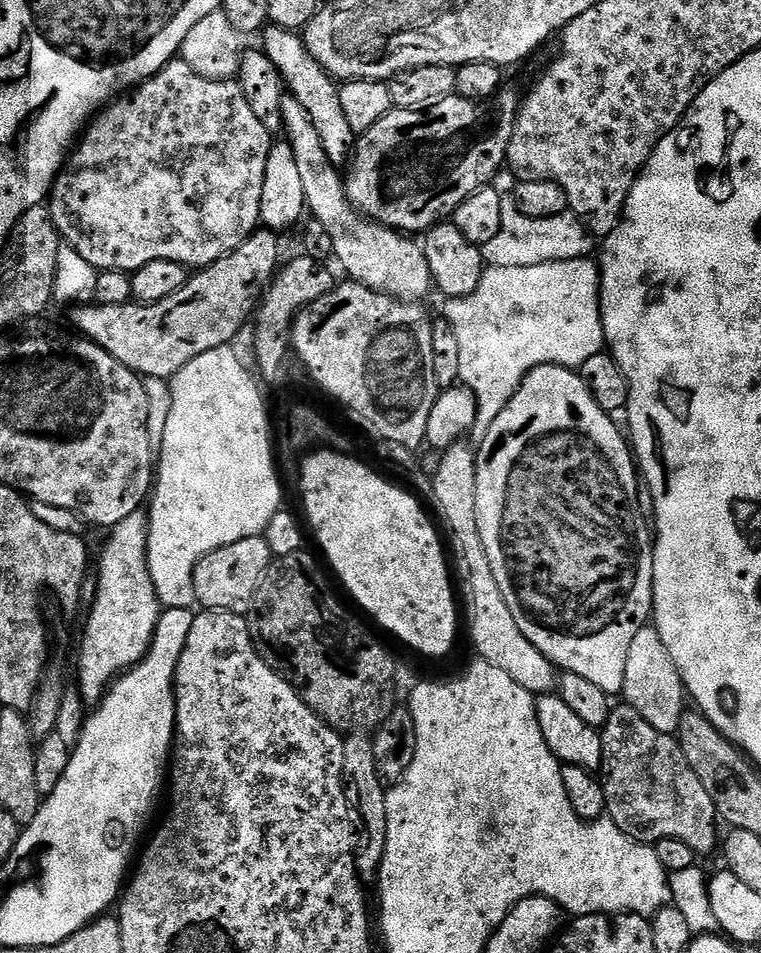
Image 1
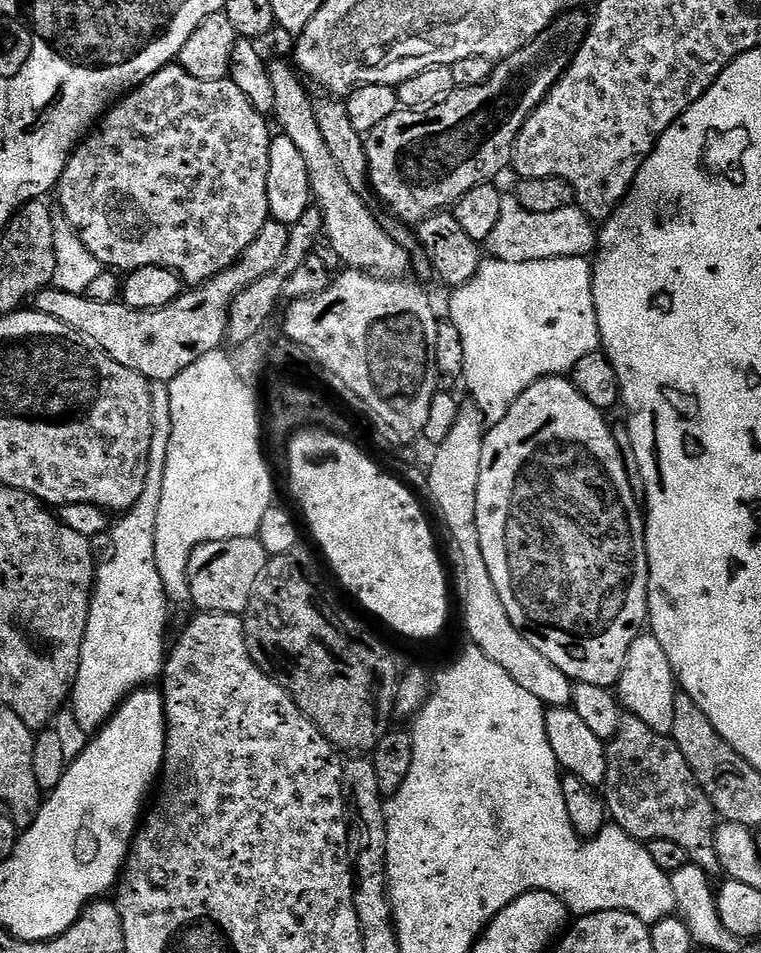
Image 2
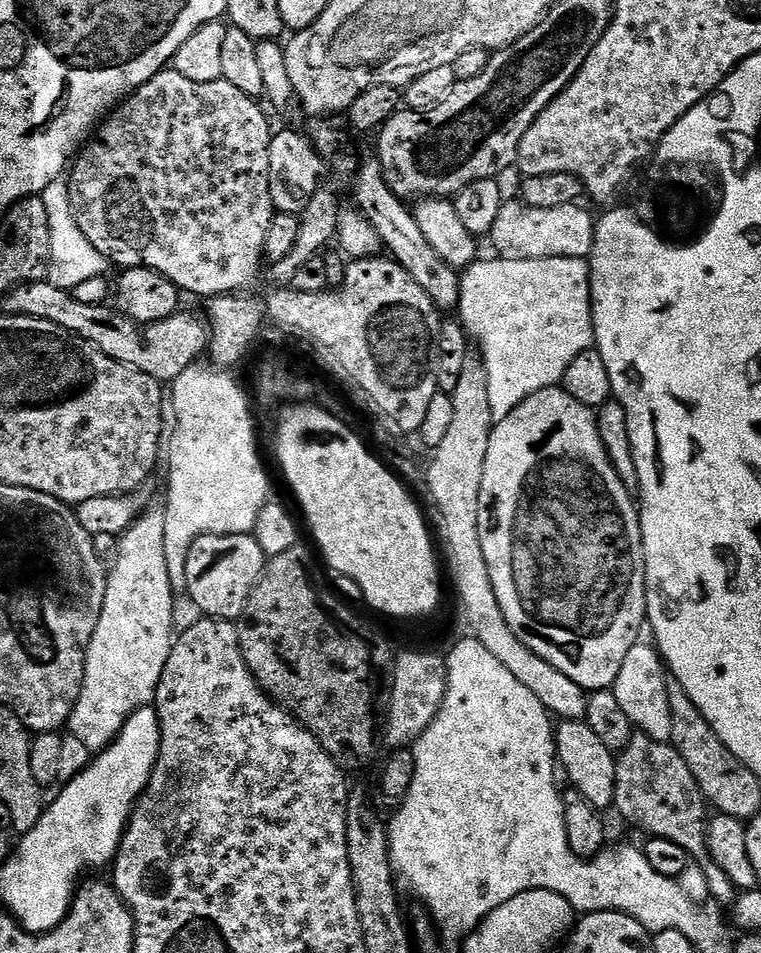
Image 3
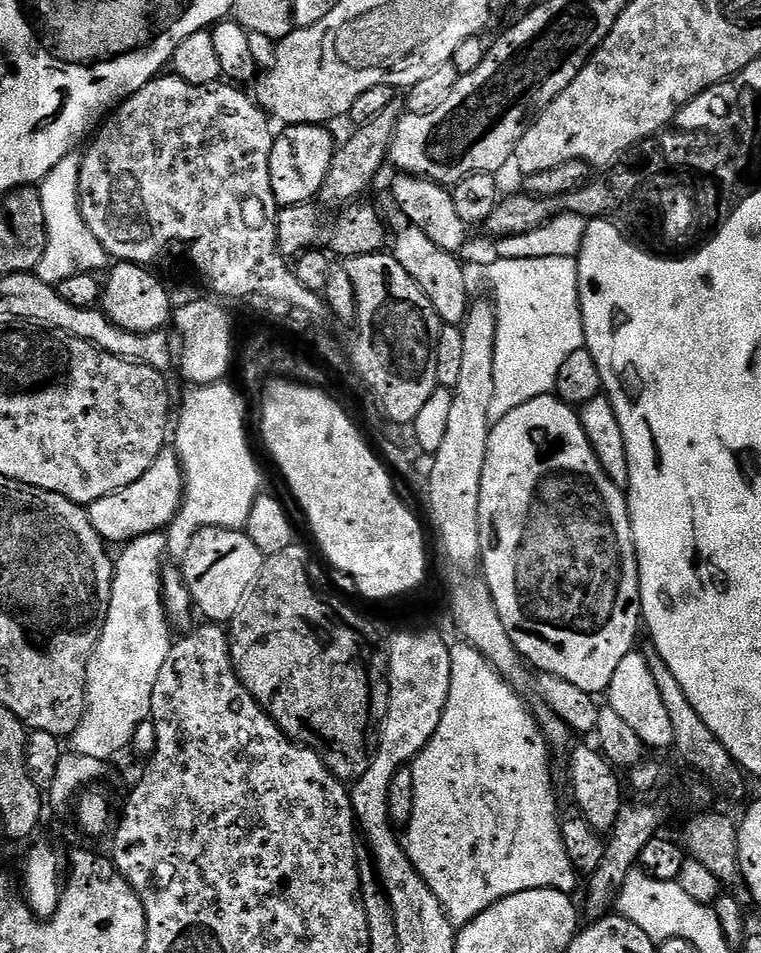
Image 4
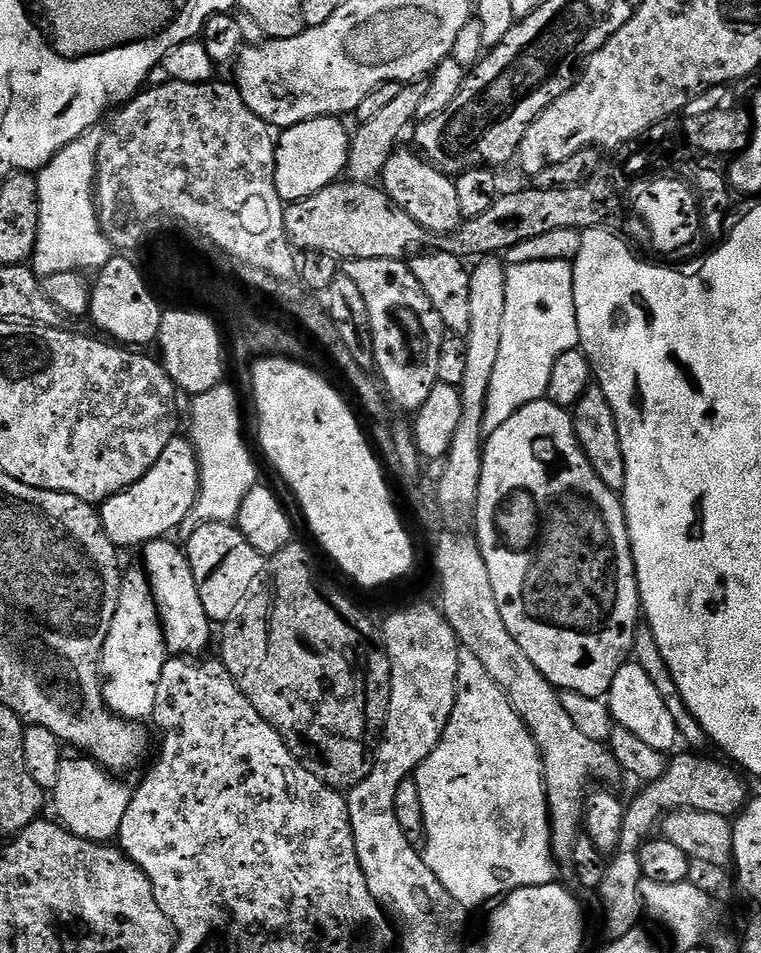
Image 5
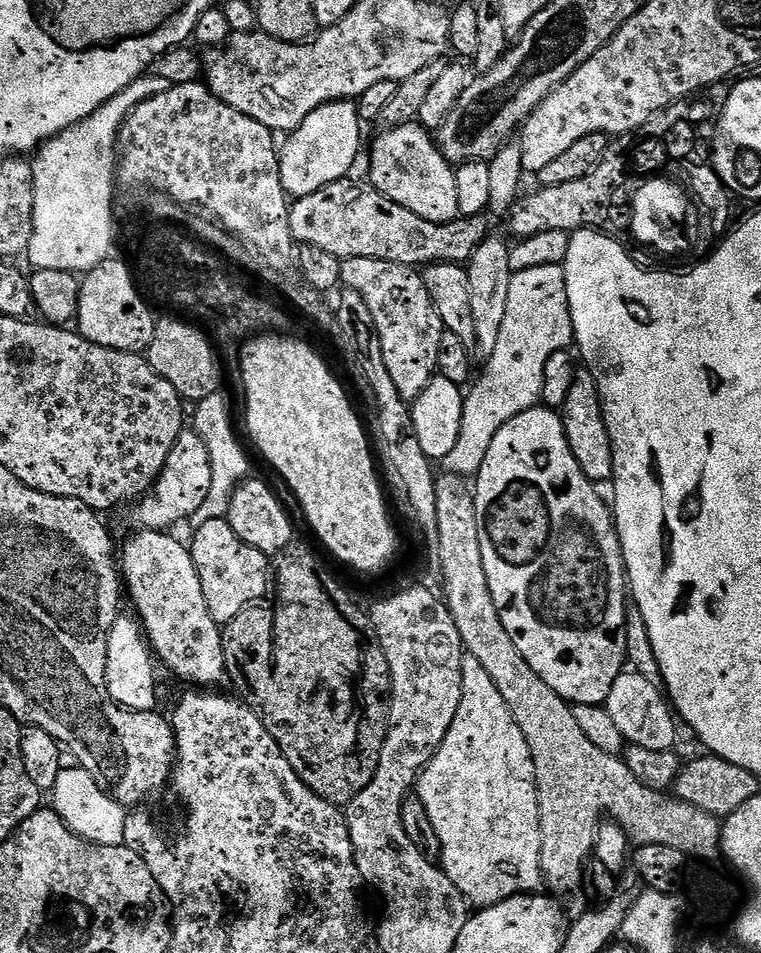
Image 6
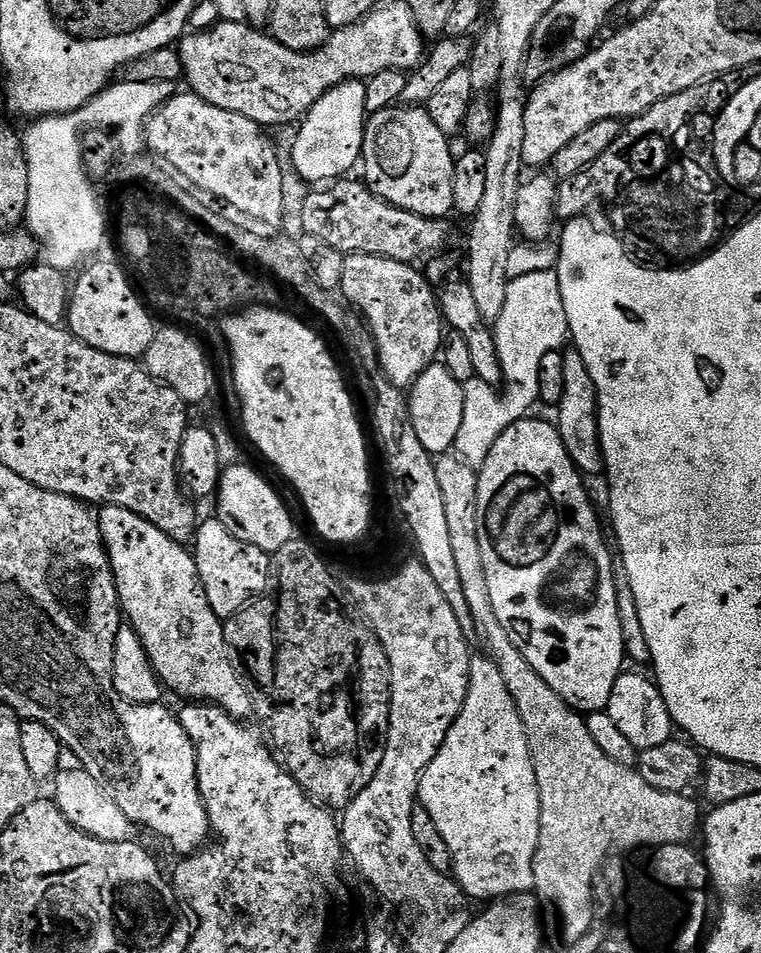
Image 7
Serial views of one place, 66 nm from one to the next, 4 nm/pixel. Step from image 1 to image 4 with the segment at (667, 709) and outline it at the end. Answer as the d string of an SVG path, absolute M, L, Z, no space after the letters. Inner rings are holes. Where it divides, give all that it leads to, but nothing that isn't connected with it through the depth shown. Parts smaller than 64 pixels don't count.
M634 650L626 654L626 658L622 658L618 670L614 670L614 678L610 678L606 699L607 707L618 710L618 714L629 724L630 730L634 730L638 738L642 738L645 749L672 748L674 725L670 722L666 702L662 702L662 690L651 666L646 662L643 651Z

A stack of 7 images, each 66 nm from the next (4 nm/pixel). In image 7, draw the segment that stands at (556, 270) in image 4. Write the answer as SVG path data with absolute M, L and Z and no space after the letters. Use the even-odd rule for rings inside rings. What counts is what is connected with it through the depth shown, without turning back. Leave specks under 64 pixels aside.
M555 271L535 272L509 280L506 306L502 306L502 314L494 321L494 331L504 375L502 390L476 380L476 389L473 392L472 389L465 391L462 427L458 429L454 449L455 455L477 470L484 465L501 434L519 420L525 419L532 407L537 407L540 399L538 366L542 366L542 358L546 358L546 354L563 349L569 339L562 286Z

